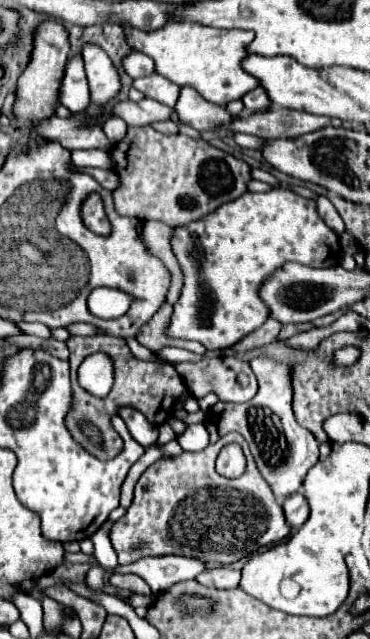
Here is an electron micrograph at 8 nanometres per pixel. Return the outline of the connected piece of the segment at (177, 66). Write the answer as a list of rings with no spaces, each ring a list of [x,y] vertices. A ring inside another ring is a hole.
[[[121,23],[125,41],[133,51],[141,51],[155,61],[155,71],[175,85],[195,87],[207,101],[227,105],[233,99],[241,99],[247,91],[257,87],[255,77],[241,69],[241,59],[247,57],[245,45],[251,43],[251,31],[223,31],[213,27],[199,27],[189,23],[167,23],[157,31],[143,31]]]

